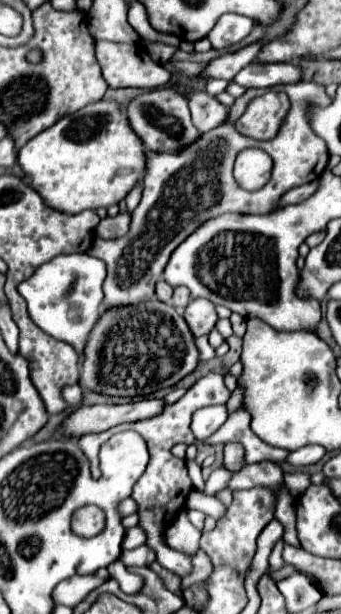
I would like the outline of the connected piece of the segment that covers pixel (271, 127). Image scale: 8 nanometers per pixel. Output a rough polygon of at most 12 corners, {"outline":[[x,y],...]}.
{"outline":[[270,91],[236,121],[254,139],[275,137],[289,107]]}

